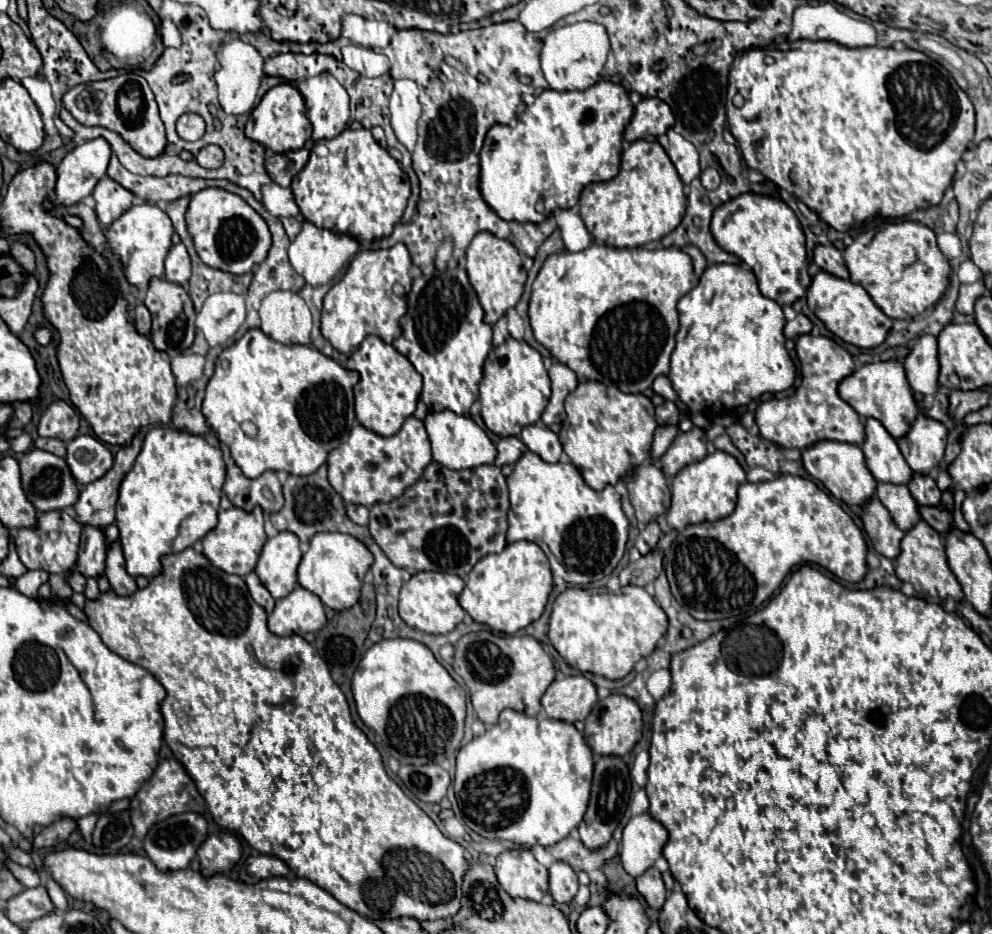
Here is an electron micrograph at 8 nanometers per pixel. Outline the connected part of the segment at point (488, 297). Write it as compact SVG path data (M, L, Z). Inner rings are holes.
M479 232L471 240L467 248L467 276L483 306L487 324L495 324L499 318L507 314L509 308L515 308L527 280L527 272L523 268L517 248L507 240L501 240L489 232Z

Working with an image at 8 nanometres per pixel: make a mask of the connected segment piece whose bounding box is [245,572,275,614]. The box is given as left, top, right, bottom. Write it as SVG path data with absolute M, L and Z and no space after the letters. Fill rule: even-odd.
M251 572L251 574L247 574L245 576L245 584L247 584L247 588L249 588L249 594L251 594L251 598L269 614L269 612L273 612L273 606L275 606L275 598L267 592L267 588L261 584L261 580L257 578L257 574L255 572Z

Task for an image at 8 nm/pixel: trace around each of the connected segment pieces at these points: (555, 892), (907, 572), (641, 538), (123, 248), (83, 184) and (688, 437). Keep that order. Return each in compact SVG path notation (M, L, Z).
M555 862L549 868L549 892L555 902L571 902L577 894L577 874L567 862Z
M923 520L917 526L913 526L909 532L905 532L905 538L901 540L901 556L897 556L895 564L897 564L895 566L897 578L901 582L913 584L913 588L915 588L917 594L925 592L923 586L921 586L921 582L927 580L933 586L933 594L937 594L939 600L945 600L947 596L951 596L955 602L961 602L965 598L963 590L961 590L961 584L957 582L955 574L951 572L951 568L947 564L943 536L939 532L933 532L933 528L927 522L923 522Z
M657 522L647 524L647 526L639 532L637 542L635 542L635 548L639 550L639 554L645 556L645 554L649 554L651 550L655 550L655 546L657 546L657 542L659 542L659 536L661 536L659 524L657 524Z
M135 204L127 212L123 212L111 226L103 226L103 234L107 238L107 250L119 258L125 278L131 286L147 288L151 278L163 276L163 260L171 248L173 226L165 212L161 212L153 204Z
M103 138L75 146L57 166L57 184L51 202L73 206L89 196L105 176L111 148Z
M693 426L689 432L677 434L677 438L671 442L669 450L661 458L663 474L667 478L673 478L681 468L685 468L691 462L699 462L707 456L707 438L705 432L697 426Z

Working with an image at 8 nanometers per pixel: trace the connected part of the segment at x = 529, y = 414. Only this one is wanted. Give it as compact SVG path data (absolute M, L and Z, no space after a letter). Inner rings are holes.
M507 338L501 346L493 348L483 364L483 378L479 382L481 418L485 426L505 438L519 436L525 426L537 424L551 396L551 382L543 366L541 354L525 342Z

